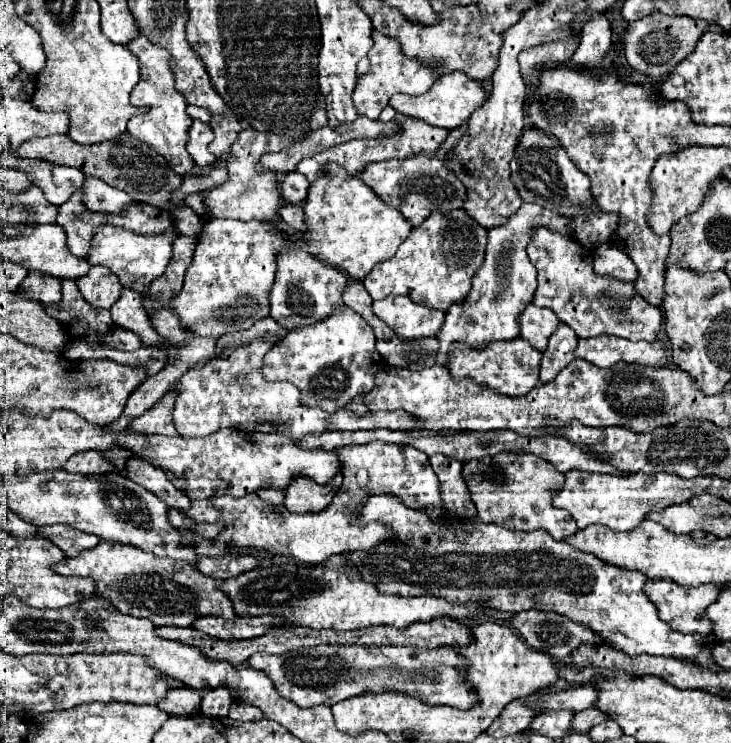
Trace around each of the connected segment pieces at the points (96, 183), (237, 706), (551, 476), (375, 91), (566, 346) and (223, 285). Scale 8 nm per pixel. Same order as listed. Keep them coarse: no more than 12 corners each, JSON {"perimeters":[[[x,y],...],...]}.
{"perimeters":[[[85,176],[85,208],[101,214],[123,214],[141,204],[131,194]],[[235,702],[229,718],[259,720],[263,712],[255,706]],[[535,454],[469,460],[463,476],[485,524],[579,528],[553,506],[565,474]],[[373,30],[353,102],[377,120],[393,94],[425,94],[441,74]],[[565,322],[549,338],[541,380],[553,380],[575,360],[577,334]],[[209,220],[169,302],[199,336],[269,314],[275,254],[261,222]]]}

